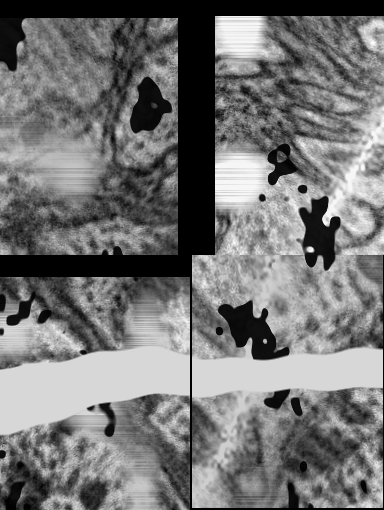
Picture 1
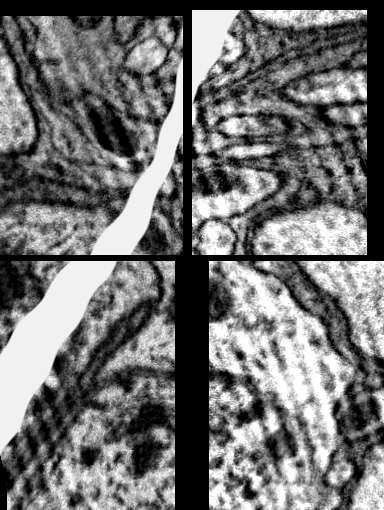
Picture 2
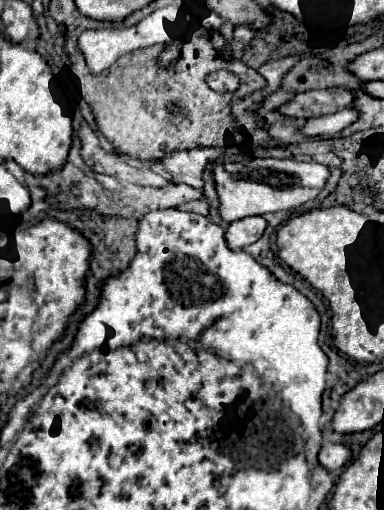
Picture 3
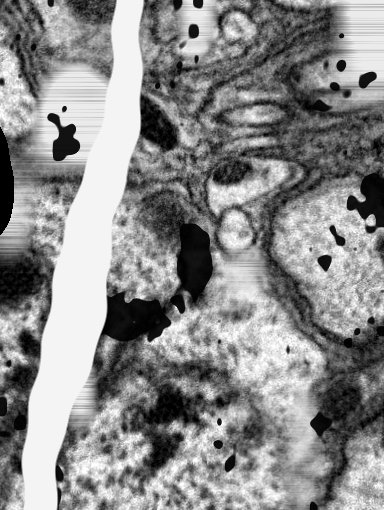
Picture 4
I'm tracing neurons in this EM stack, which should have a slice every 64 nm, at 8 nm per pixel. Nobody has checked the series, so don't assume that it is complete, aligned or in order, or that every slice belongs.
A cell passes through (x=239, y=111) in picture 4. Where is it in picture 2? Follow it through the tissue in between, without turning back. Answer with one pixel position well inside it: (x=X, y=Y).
(x=267, y=126)

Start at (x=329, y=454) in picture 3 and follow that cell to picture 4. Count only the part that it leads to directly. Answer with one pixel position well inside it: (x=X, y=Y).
(x=320, y=465)

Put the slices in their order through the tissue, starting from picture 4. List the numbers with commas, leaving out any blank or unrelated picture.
4, 2, 1, 3

